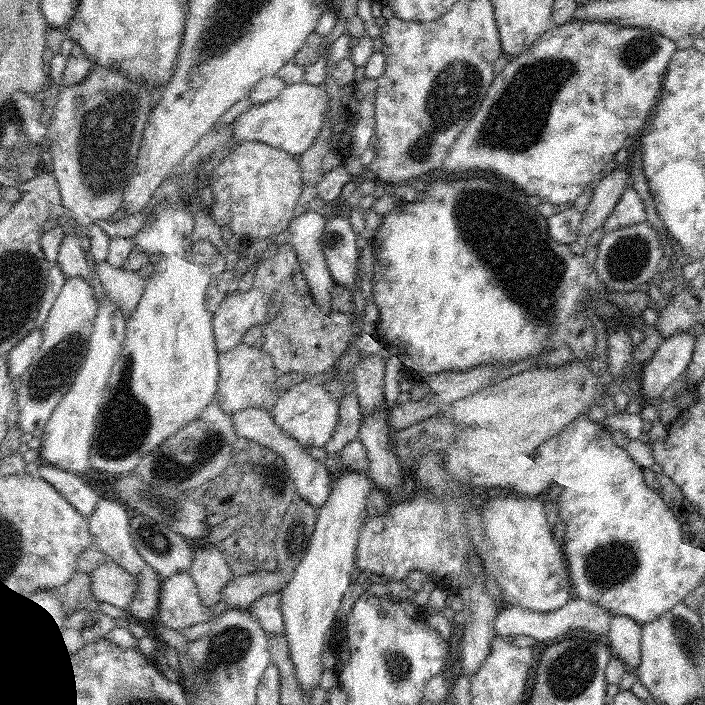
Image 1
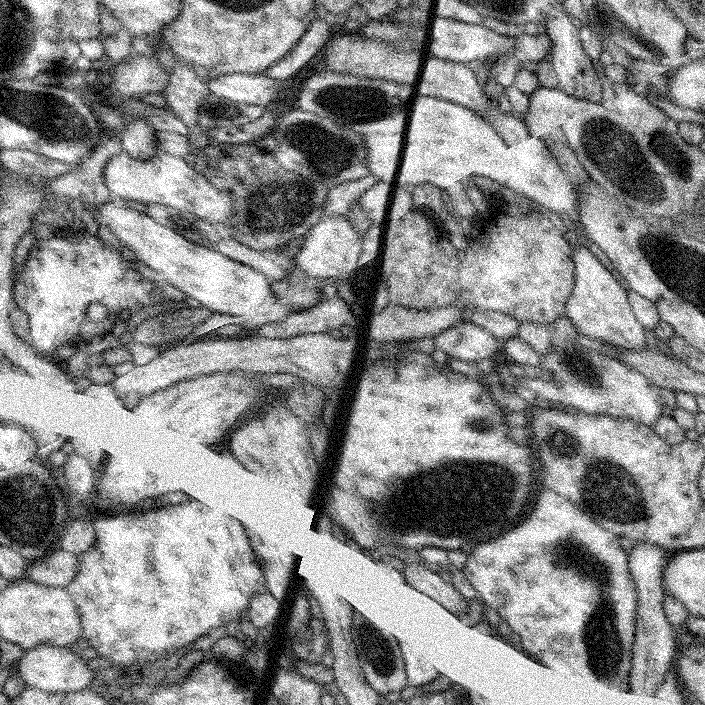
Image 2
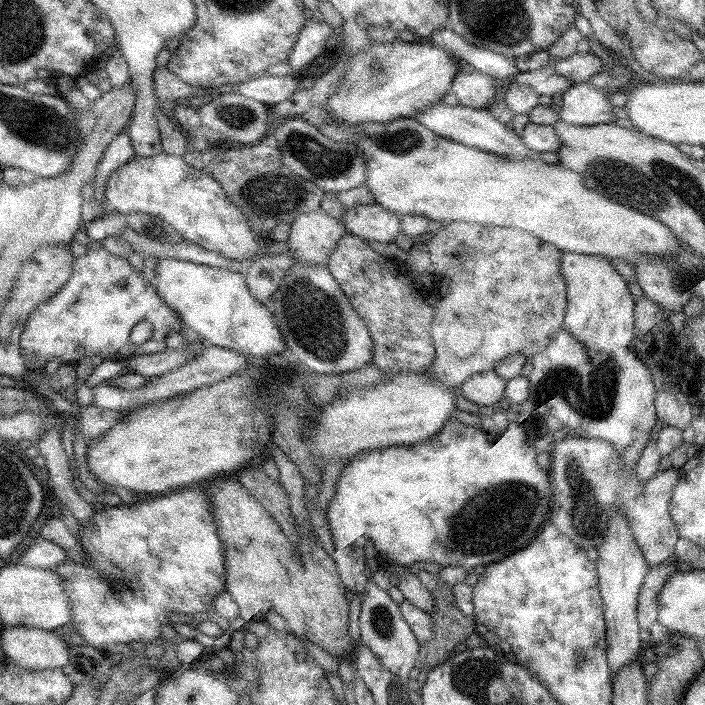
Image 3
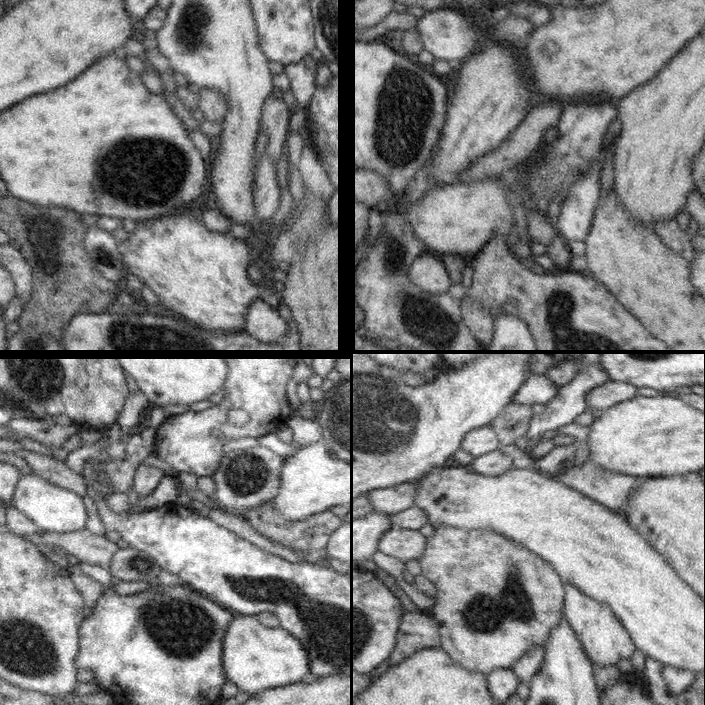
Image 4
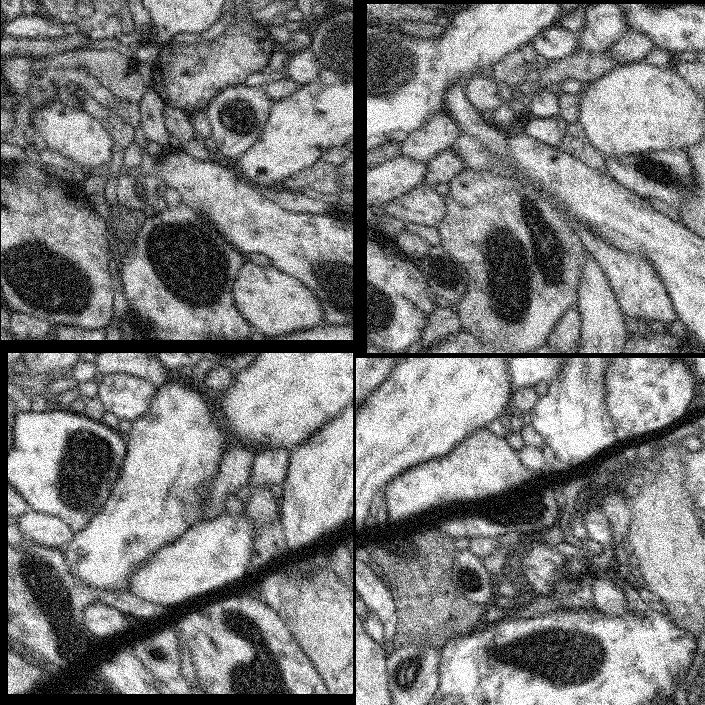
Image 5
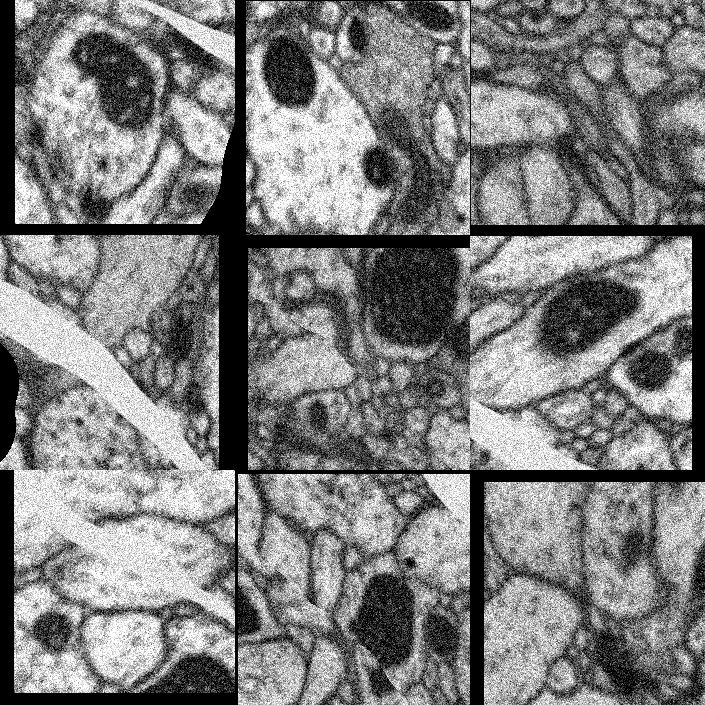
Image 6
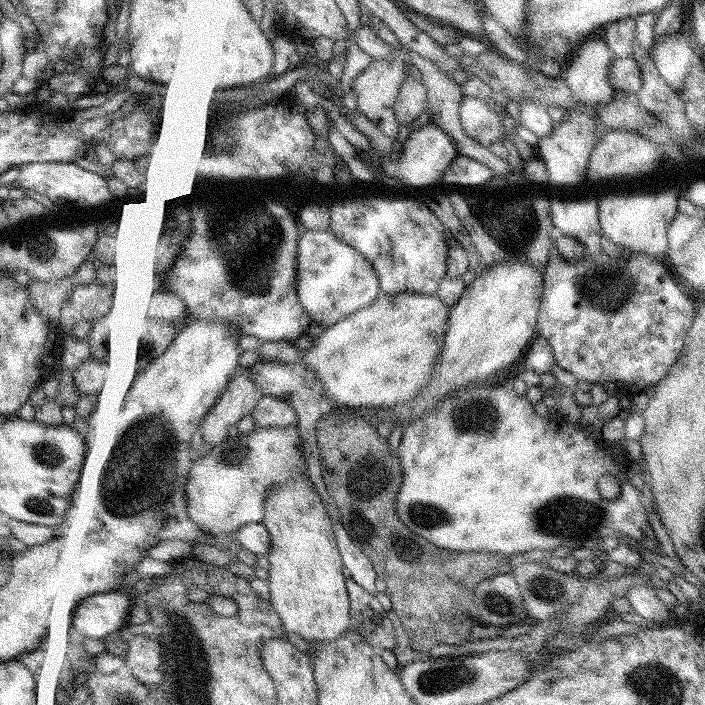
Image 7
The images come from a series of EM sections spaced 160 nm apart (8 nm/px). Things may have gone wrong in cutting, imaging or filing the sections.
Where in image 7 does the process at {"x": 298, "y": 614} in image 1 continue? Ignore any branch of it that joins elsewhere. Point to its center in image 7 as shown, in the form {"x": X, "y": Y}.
{"x": 333, "y": 280}

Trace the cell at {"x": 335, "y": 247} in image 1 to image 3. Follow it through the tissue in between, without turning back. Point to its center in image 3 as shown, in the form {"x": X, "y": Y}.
{"x": 486, "y": 389}

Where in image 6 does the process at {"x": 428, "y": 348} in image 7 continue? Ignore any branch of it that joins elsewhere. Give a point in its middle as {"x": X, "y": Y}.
{"x": 166, "y": 557}

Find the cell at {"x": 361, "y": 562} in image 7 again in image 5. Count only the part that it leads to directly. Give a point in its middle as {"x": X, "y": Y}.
{"x": 374, "y": 594}

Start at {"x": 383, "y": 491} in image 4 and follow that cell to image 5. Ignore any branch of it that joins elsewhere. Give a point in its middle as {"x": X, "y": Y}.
{"x": 440, "y": 131}

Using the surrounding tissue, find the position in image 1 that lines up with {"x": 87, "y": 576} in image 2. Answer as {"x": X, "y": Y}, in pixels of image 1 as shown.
{"x": 623, "y": 593}

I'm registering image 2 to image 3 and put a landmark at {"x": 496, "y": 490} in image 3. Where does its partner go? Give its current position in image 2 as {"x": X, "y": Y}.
{"x": 475, "y": 466}

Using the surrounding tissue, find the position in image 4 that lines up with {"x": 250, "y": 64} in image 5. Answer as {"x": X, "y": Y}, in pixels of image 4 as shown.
{"x": 260, "y": 430}

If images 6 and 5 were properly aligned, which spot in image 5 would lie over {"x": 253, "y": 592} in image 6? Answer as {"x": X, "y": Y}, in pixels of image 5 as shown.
{"x": 679, "y": 210}

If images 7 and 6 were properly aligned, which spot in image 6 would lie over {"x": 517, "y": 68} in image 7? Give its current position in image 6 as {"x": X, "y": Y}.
{"x": 533, "y": 86}

